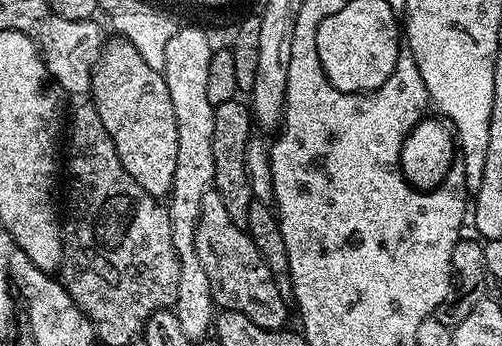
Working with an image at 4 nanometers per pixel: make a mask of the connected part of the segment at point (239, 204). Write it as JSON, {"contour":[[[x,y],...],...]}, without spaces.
{"contour":[[[235,97],[224,101],[214,108],[214,124],[212,125],[212,161],[214,162],[213,190],[220,193],[220,201],[224,201],[224,209],[228,209],[228,217],[243,229],[248,225],[248,209],[255,202],[250,188],[248,169],[245,167],[245,147],[252,138],[252,111],[249,106]]]}

